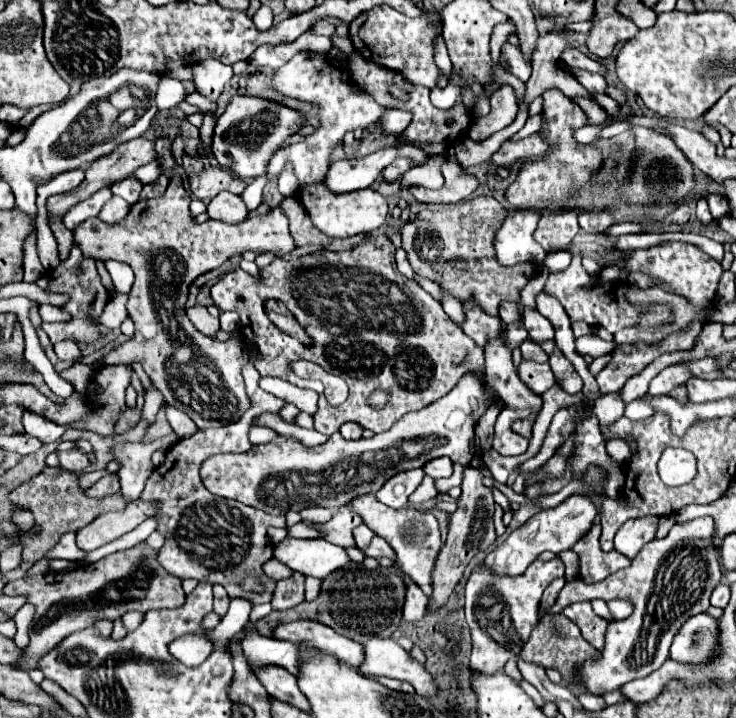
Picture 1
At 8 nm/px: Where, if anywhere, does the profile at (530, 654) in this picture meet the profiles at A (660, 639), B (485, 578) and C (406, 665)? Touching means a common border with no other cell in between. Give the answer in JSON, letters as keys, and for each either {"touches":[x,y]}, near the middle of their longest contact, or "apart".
{"A":{"touches":[583,666]},"B":{"touches":[529,634]},"C":"apart"}

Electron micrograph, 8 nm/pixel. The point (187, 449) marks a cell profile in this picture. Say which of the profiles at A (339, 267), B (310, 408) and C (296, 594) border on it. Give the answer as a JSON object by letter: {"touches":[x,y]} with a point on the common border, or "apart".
{"A":{"touches":[257,370]},"B":{"touches":[269,392]},"C":{"touches":[273,591]}}

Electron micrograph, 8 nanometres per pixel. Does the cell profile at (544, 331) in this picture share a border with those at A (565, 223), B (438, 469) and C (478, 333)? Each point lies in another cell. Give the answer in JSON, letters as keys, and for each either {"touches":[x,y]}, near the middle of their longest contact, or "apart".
{"A":"apart","B":"apart","C":"apart"}

